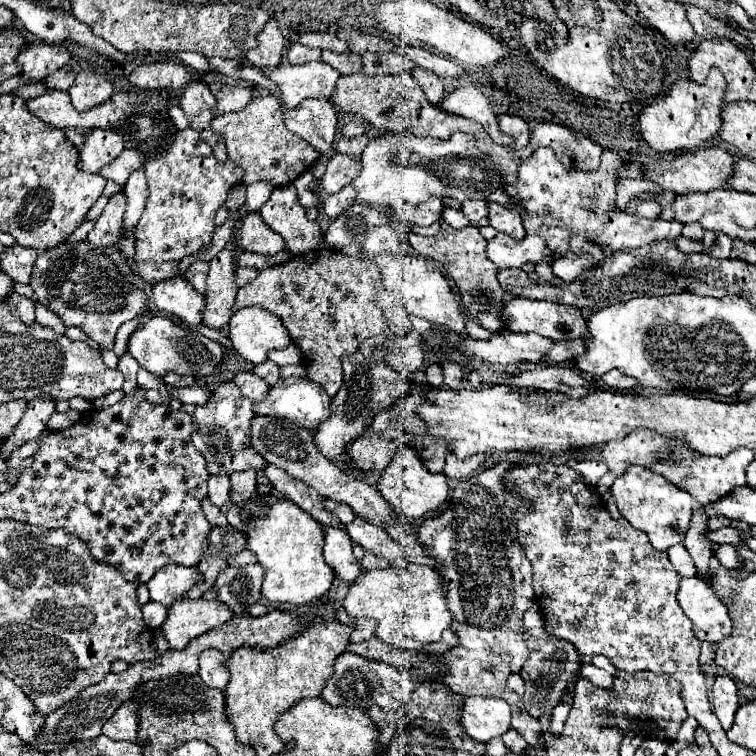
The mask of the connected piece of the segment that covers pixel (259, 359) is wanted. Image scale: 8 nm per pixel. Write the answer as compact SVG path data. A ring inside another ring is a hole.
M251 305L233 313L229 321L229 337L237 353L251 363L263 363L271 349L283 349L291 343L281 319L271 311Z

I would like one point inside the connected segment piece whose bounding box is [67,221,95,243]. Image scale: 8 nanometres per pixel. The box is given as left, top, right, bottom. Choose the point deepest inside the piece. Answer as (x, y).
(80, 234)

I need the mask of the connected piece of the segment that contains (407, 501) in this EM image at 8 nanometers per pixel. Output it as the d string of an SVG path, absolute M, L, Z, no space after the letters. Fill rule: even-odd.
M403 449L381 473L381 479L377 483L383 497L405 517L409 519L421 519L429 511L437 511L443 503L449 501L449 485L447 477L443 473L429 473L425 465L421 465L417 453L413 449Z

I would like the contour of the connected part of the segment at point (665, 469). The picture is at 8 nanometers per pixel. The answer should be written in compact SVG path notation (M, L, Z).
M635 429L621 441L609 441L603 447L601 455L603 455L603 461L607 463L609 471L615 475L625 473L627 465L649 467L655 473L669 479L681 491L691 493L691 497L703 505L713 503L725 495L729 495L733 489L745 485L745 469L753 461L753 453L749 453L749 451L735 451L723 459L703 457L699 453L685 449L685 445L673 445L673 441L669 441L667 437L657 437L657 433L649 433L649 429Z

